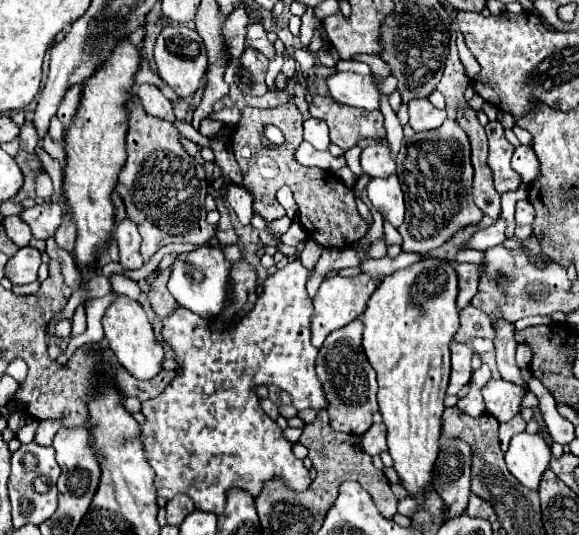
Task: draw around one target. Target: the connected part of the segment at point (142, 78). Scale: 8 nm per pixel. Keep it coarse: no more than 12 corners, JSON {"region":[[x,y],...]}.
{"region":[[140,52],[140,68],[134,86],[162,86],[160,76],[150,70],[146,56]]}

